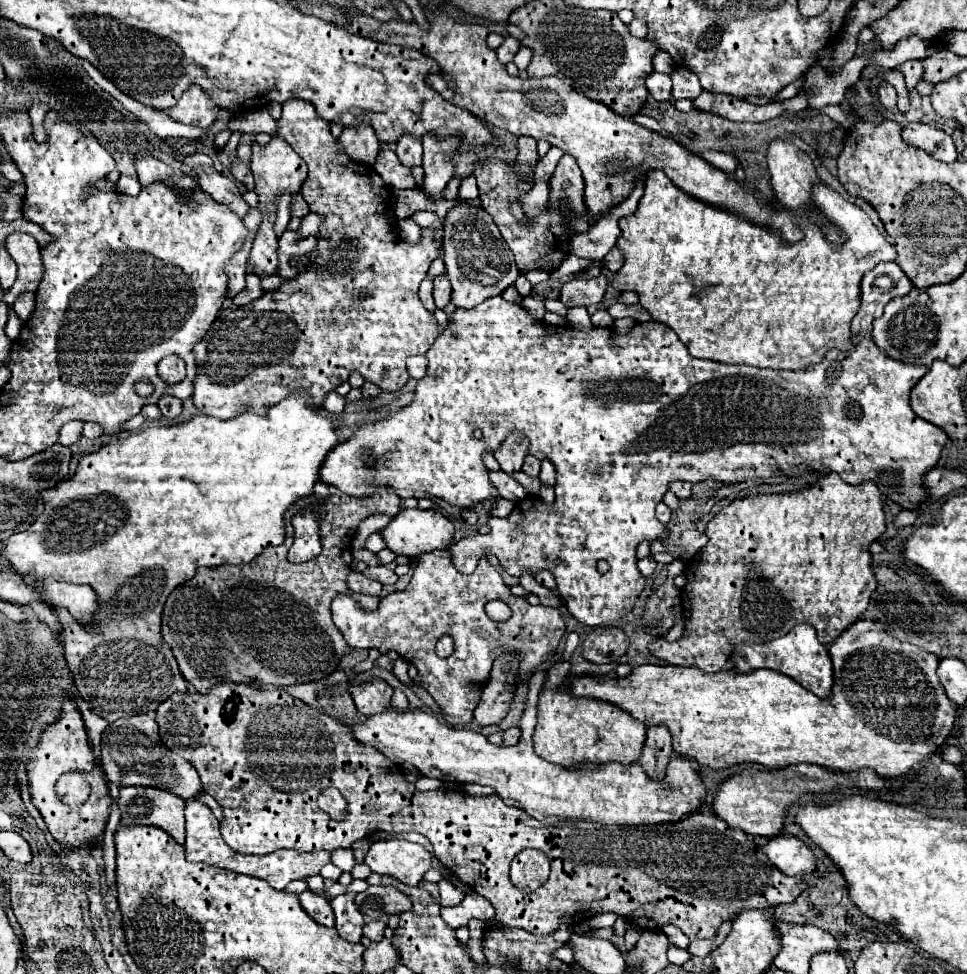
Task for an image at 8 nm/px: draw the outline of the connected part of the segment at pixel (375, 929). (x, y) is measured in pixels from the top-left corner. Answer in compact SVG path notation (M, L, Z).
M370 922L370 924L364 924L362 932L364 932L366 938L370 938L372 942L376 942L376 940L384 938L384 928L386 928L384 922Z

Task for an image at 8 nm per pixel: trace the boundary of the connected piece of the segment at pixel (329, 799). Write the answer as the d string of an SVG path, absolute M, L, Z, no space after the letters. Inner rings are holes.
M330 788L324 790L324 792L320 794L318 802L320 802L320 808L322 808L324 812L328 812L334 820L340 820L340 818L344 816L346 800L340 796L340 792L336 792L336 788L334 788L334 790L330 790Z

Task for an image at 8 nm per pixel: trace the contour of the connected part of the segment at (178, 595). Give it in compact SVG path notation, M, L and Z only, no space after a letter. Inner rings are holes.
M330 486L328 498L324 502L312 502L312 506L318 510L316 516L322 542L322 552L316 558L302 564L292 564L286 558L294 542L294 526L288 522L284 544L268 548L252 562L240 566L202 566L192 580L184 582L168 596L162 612L162 636L164 642L172 648L182 676L192 684L194 690L206 692L222 680L258 680L272 686L318 680L334 672L342 656L350 650L346 640L340 636L340 630L332 622L330 602L336 594L350 594L350 590L346 588L346 574L352 562L352 538L358 524L370 514L396 516L400 512L400 496L390 486L380 486L372 496L362 498L348 496L344 492L338 492L336 486Z

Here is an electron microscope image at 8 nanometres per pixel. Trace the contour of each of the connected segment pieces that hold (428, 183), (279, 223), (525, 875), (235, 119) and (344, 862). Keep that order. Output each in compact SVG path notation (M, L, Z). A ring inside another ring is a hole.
M428 132L428 136L422 138L422 144L424 144L422 192L430 200L442 200L442 192L446 184L454 178L454 158L458 156L460 142L462 142L460 136L438 138L432 132Z
M282 192L282 196L276 202L276 228L274 228L274 232L278 236L286 230L290 218L292 218L290 216L290 206L292 206L292 194L290 192Z
M528 848L512 860L512 882L524 892L540 888L550 874L550 860L544 852Z
M260 108L260 110L250 110L246 112L242 118L240 116L232 116L228 128L232 132L242 132L242 134L258 134L258 132L266 132L270 136L276 136L276 120L268 114L268 110Z
M348 848L348 850L334 850L334 852L332 852L332 862L334 862L338 868L342 868L344 872L350 872L350 870L354 868L354 864L356 864L354 854L352 854L350 848Z

